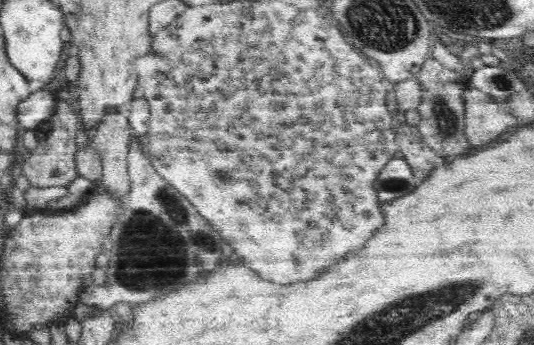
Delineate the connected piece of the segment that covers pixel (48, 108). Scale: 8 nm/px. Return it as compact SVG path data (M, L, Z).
M49 90L32 92L18 105L18 120L20 126L27 130L38 127L42 121L52 117L56 111L56 97Z

